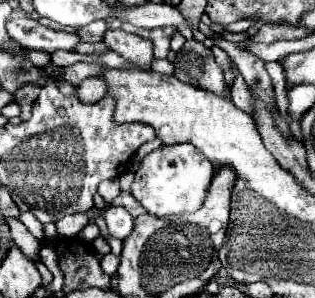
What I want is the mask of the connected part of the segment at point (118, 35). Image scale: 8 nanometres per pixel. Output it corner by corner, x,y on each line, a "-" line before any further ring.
108,29
104,33
104,43
122,55
124,59
136,63
142,69
150,69
150,63
154,59
152,55
152,41
144,39
134,33
126,33
122,29

